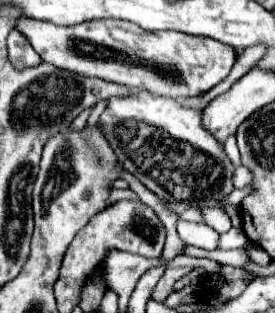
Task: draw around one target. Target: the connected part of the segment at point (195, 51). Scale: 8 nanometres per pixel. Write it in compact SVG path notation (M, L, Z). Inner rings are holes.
M20 18L16 28L30 40L44 62L80 76L102 78L128 86L130 90L150 90L158 96L188 98L208 92L222 82L236 60L236 50L212 38L198 38L182 32L146 32L126 20L90 20L76 26L56 26L52 22L32 22Z

